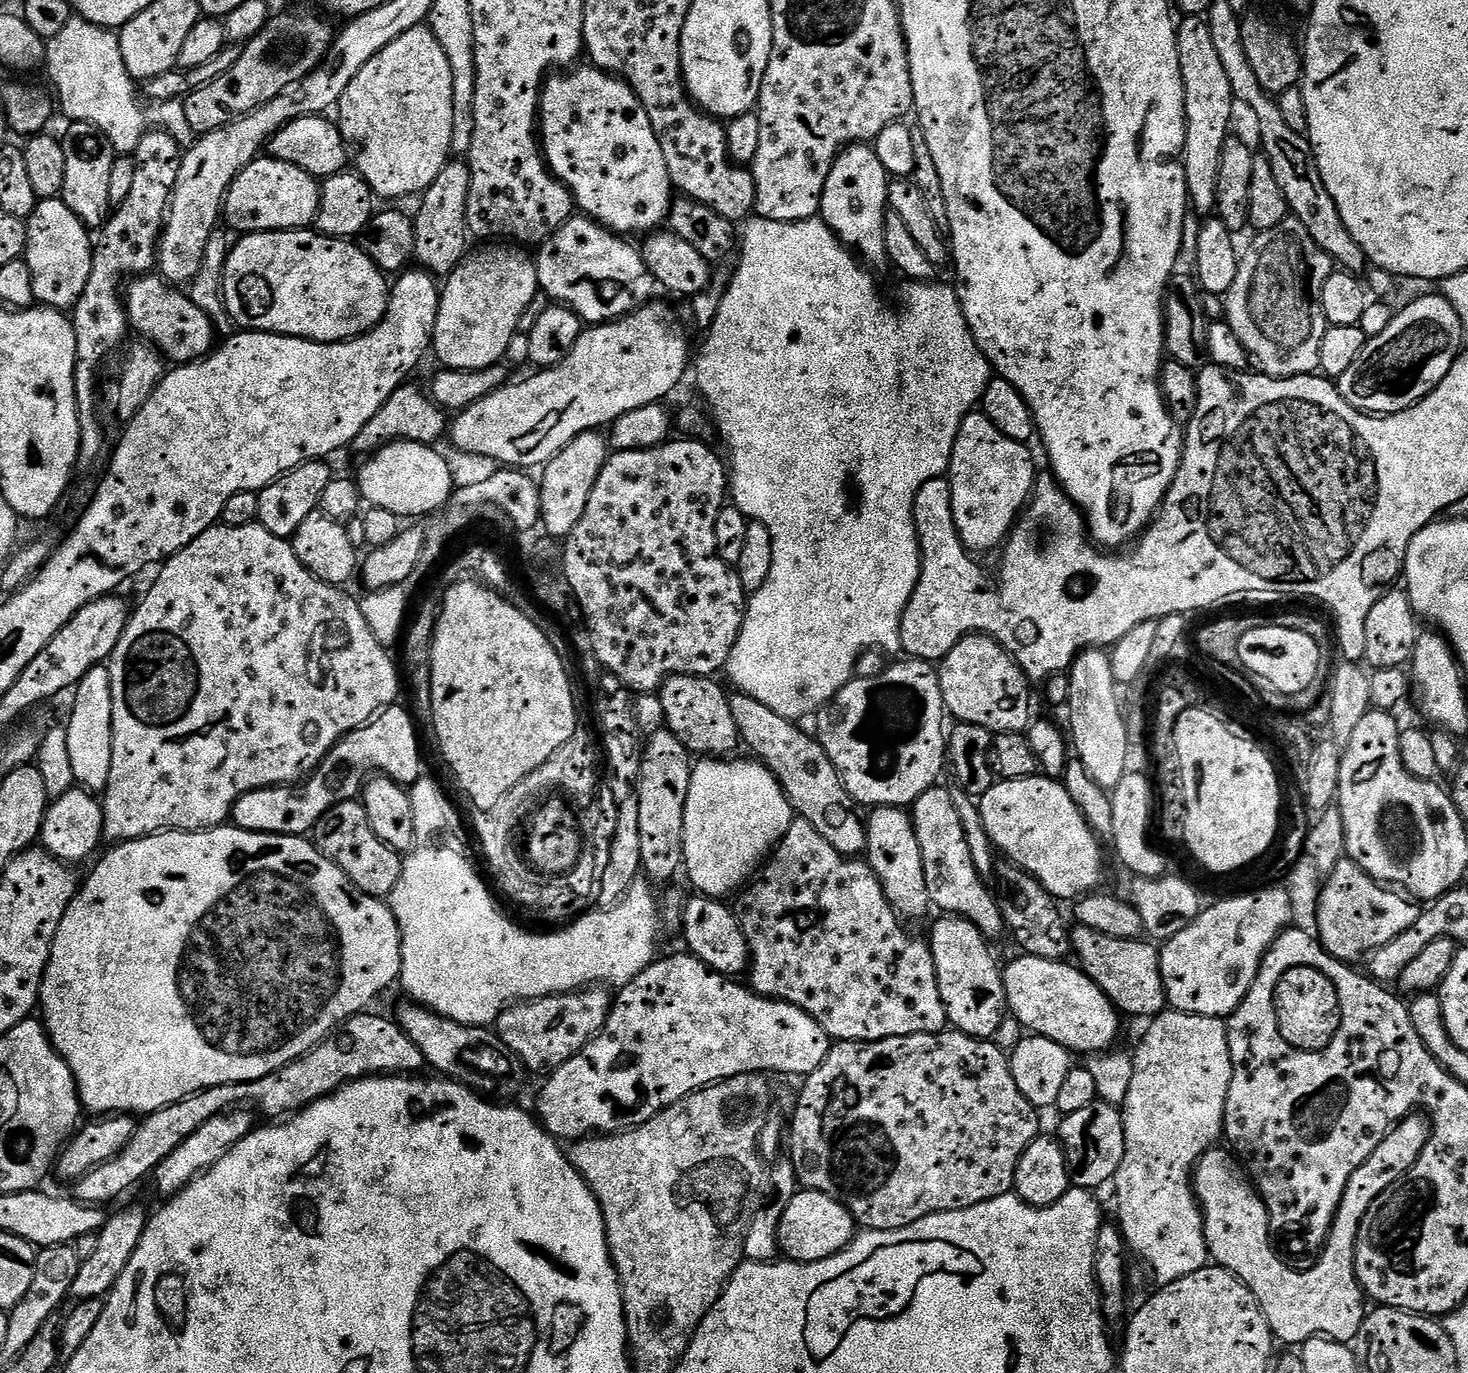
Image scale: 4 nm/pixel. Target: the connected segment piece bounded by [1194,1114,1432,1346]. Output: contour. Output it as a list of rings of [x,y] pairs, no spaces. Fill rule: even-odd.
[[[1413,1114],[1404,1117],[1386,1138],[1376,1147],[1374,1154],[1356,1173],[1348,1179],[1348,1185],[1340,1193],[1340,1203],[1336,1206],[1336,1213],[1332,1216],[1332,1229],[1328,1232],[1328,1239],[1311,1268],[1303,1270],[1282,1266],[1272,1246],[1272,1238],[1268,1235],[1267,1227],[1256,1228],[1256,1208],[1261,1207],[1260,1193],[1256,1185],[1246,1175],[1239,1159],[1227,1147],[1211,1148],[1198,1161],[1194,1169],[1194,1191],[1200,1201],[1204,1213],[1204,1233],[1208,1243],[1209,1257],[1219,1267],[1232,1272],[1254,1294],[1260,1303],[1262,1314],[1270,1326],[1273,1337],[1284,1344],[1302,1346],[1315,1336],[1327,1336],[1329,1340],[1337,1340],[1339,1344],[1351,1345],[1352,1339],[1360,1336],[1360,1328],[1364,1325],[1366,1315],[1366,1297],[1356,1276],[1356,1243],[1360,1233],[1360,1223],[1366,1218],[1366,1210],[1370,1210],[1372,1203],[1381,1196],[1394,1182],[1398,1182],[1412,1169],[1414,1162],[1426,1150],[1426,1142],[1432,1137],[1432,1126],[1429,1117],[1424,1114]]]

